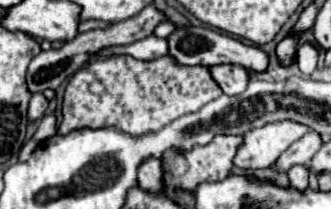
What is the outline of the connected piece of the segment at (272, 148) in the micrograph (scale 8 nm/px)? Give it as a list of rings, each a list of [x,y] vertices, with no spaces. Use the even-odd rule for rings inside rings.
[[[278,121],[264,125],[262,129],[252,129],[242,135],[244,141],[234,155],[234,167],[242,171],[268,167],[282,151],[286,151],[308,131],[310,129],[306,125],[298,125],[294,121]]]

